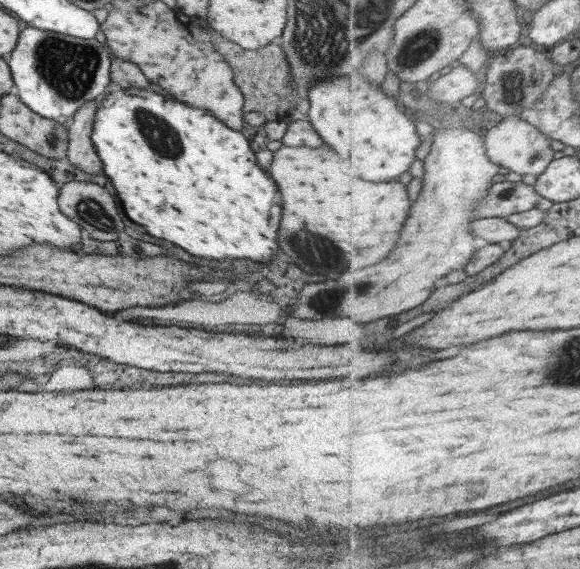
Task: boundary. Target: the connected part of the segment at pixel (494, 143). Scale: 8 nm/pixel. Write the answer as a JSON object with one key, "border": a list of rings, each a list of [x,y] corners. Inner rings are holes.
{"border":[[[505,116],[499,124],[490,129],[486,137],[491,159],[520,175],[535,174],[539,177],[556,160],[557,151],[552,144],[552,138],[522,117]]]}

